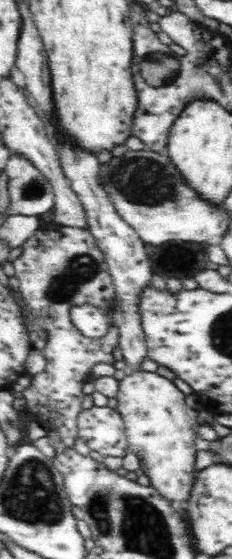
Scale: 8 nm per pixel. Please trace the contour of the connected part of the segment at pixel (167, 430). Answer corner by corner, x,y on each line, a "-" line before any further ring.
135,371
118,383
116,410
123,418
129,449
139,458
140,472
147,475
150,485
170,502
185,502
191,495
196,477
198,424
189,418
185,394
173,381
157,373

